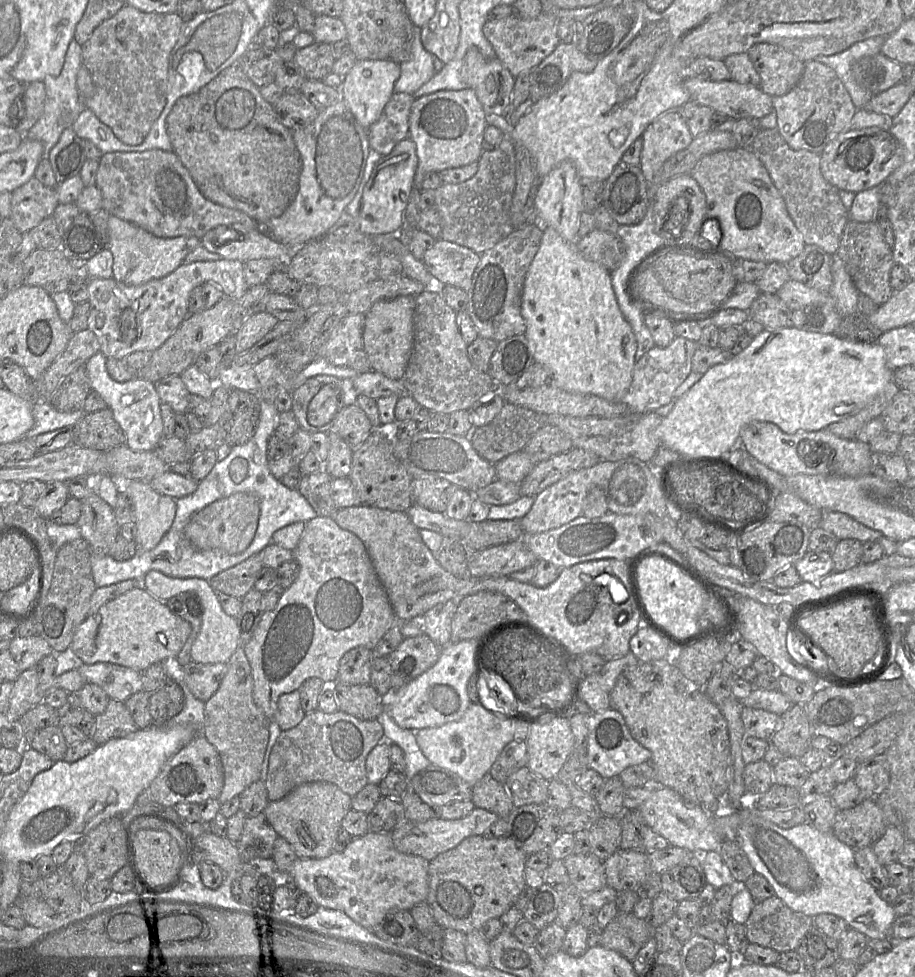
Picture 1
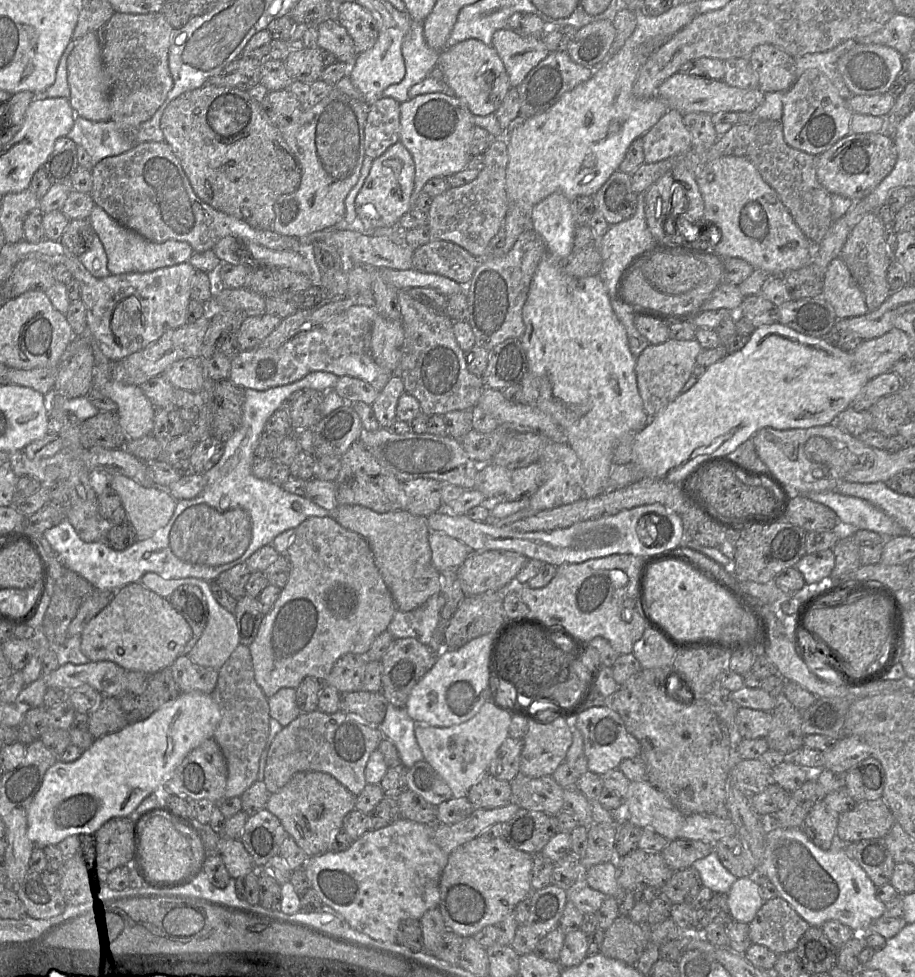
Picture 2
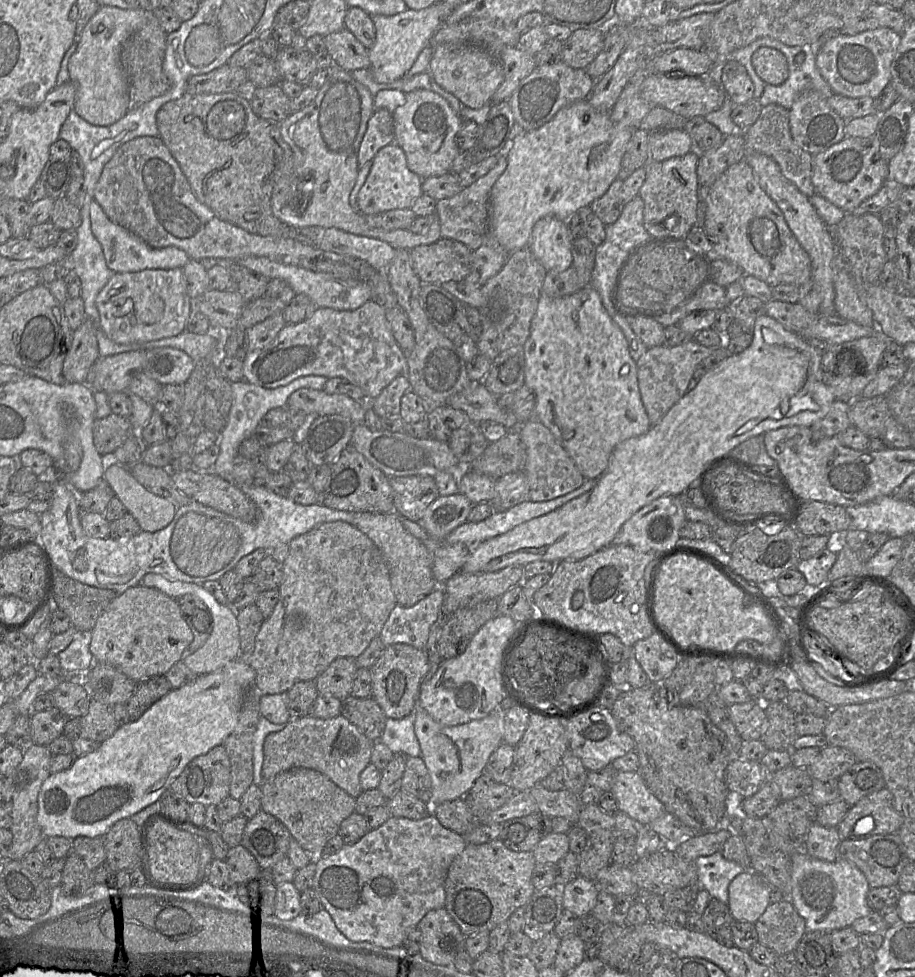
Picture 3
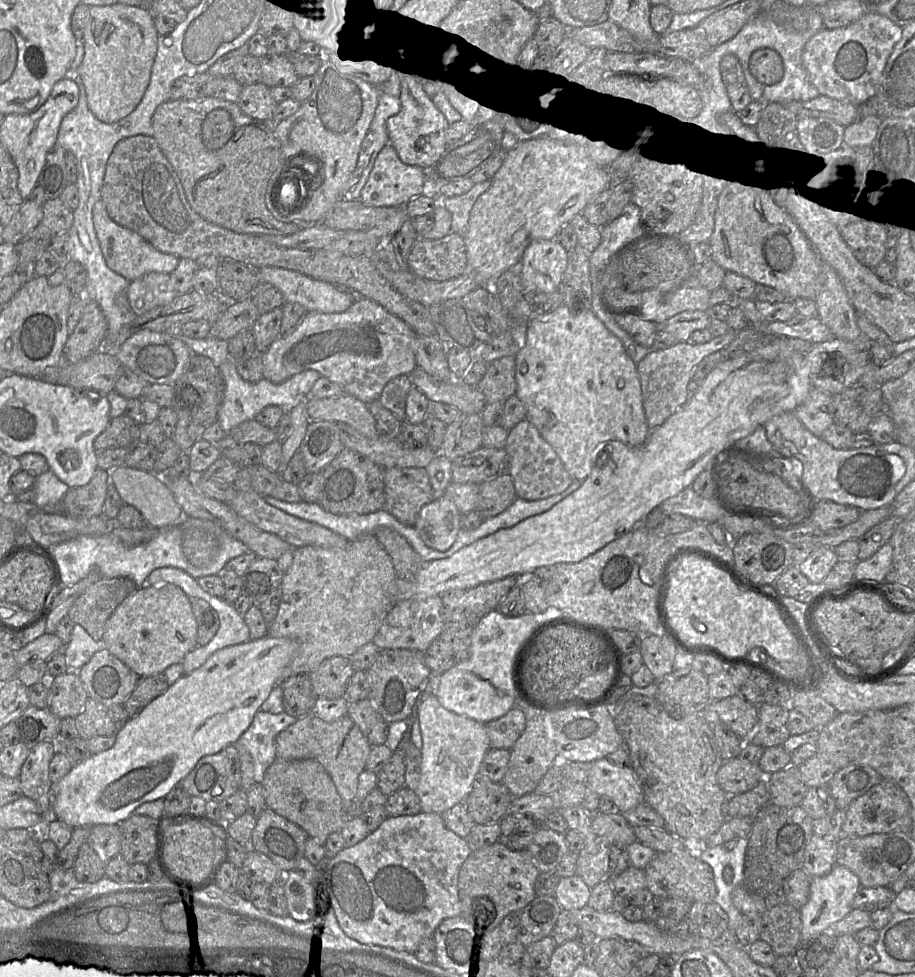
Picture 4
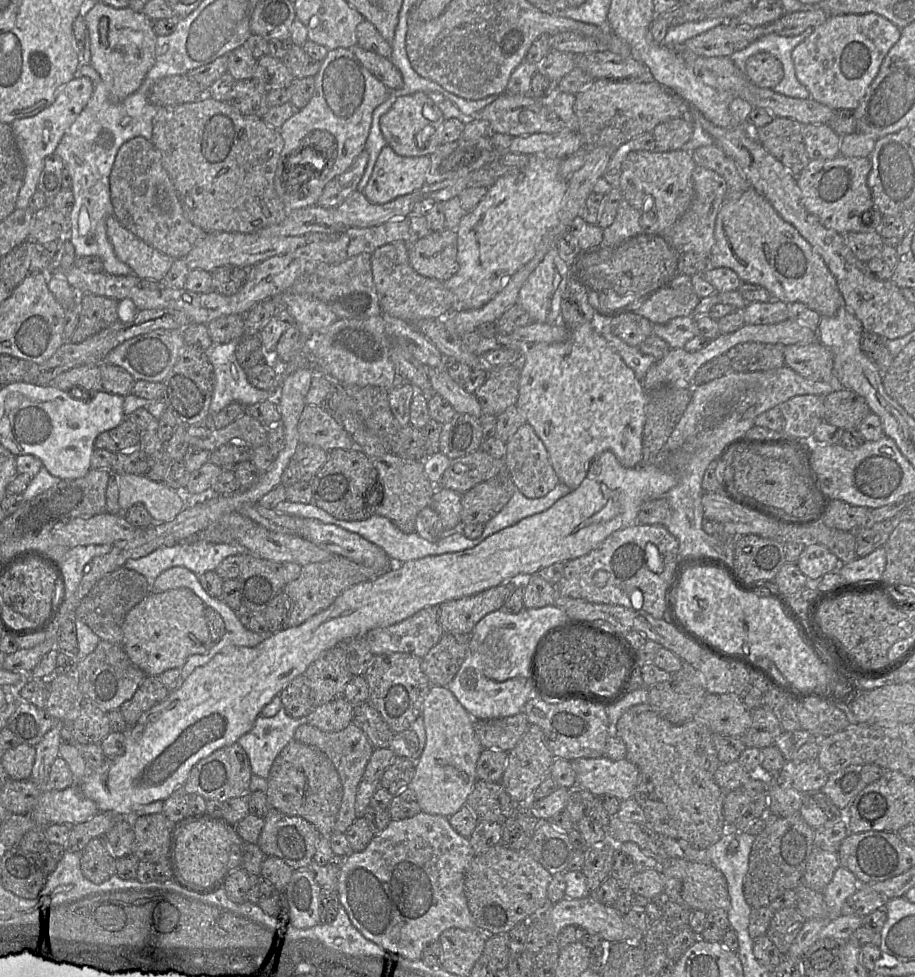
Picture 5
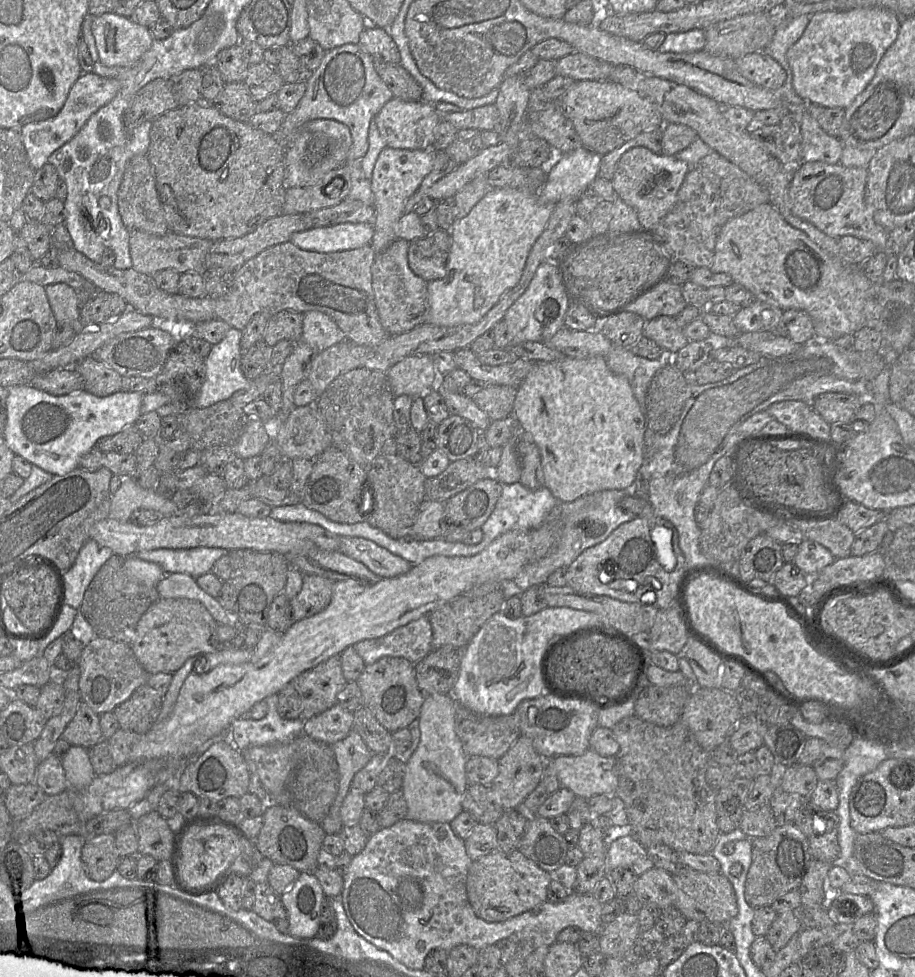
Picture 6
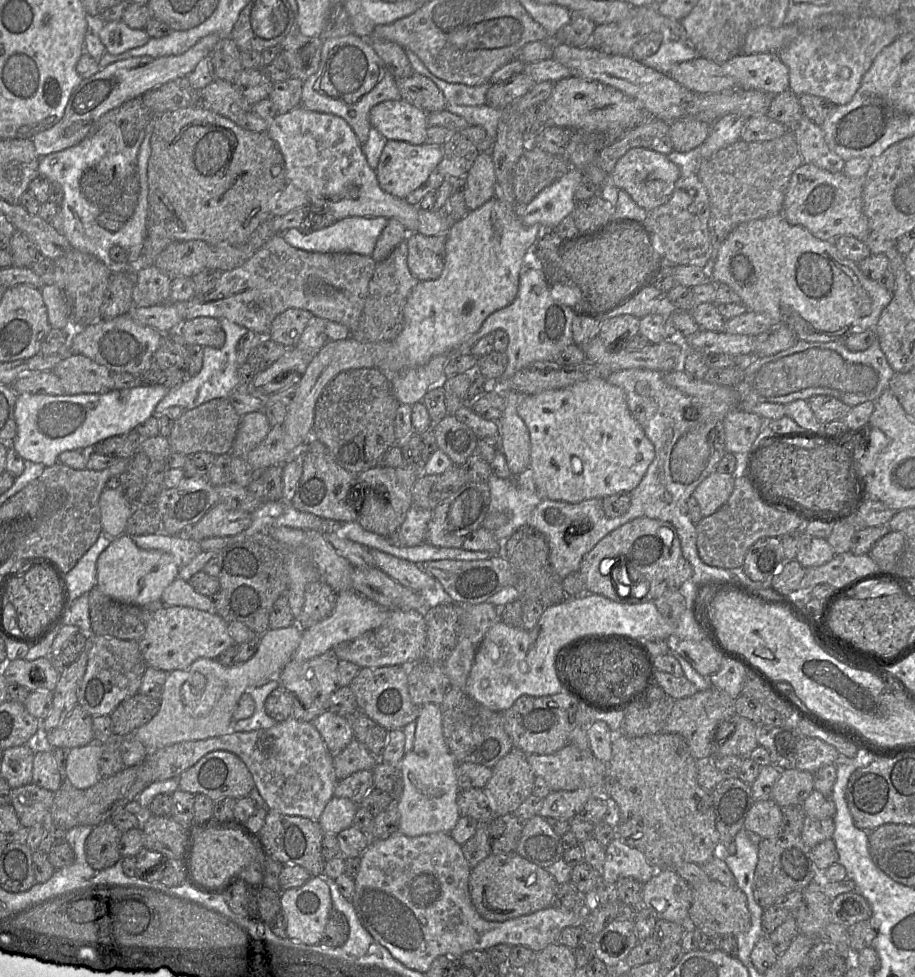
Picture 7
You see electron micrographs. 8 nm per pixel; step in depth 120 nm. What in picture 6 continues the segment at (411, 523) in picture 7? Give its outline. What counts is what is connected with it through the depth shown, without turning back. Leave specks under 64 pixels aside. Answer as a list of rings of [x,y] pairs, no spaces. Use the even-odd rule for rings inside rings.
[[[424,500],[419,507],[417,518],[412,527],[412,538],[407,539],[432,540],[442,538],[444,512],[445,502]]]

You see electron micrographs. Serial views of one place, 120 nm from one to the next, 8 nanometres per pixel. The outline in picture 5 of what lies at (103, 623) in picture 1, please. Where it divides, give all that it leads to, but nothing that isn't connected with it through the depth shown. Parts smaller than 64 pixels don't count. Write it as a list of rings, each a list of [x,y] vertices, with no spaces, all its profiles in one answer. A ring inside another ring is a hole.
[[[176,588],[149,593],[126,615],[122,648],[147,676],[181,669],[189,656],[205,654],[214,645],[206,622],[205,603],[190,589]]]

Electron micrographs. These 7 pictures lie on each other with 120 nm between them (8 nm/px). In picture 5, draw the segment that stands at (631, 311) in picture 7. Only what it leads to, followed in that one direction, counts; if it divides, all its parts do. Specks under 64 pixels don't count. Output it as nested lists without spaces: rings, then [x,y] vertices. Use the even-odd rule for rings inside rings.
[[[678,273],[669,283],[651,292],[630,309],[652,324],[662,324],[675,317],[691,316],[699,301],[691,277]]]

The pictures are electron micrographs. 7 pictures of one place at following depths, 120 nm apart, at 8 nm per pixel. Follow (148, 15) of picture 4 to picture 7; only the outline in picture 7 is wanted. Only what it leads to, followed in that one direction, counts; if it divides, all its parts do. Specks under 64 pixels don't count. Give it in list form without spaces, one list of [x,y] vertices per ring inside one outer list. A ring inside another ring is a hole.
[[[122,20],[106,22],[100,31],[106,52],[119,55],[130,49],[144,46],[150,39],[145,29],[133,29]]]

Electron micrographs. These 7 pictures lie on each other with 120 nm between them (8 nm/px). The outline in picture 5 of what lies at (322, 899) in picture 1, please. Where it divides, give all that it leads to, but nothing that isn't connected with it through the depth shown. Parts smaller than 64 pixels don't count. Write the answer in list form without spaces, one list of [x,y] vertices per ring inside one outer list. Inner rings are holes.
[[[421,811],[410,818],[391,820],[381,833],[374,835],[373,839],[364,850],[350,852],[350,854],[346,856],[345,863],[338,874],[336,891],[350,921],[365,938],[375,942],[384,949],[401,954],[408,959],[419,960],[422,958],[426,947],[439,940],[444,931],[451,928],[475,928],[475,923],[465,895],[465,876],[474,856],[475,854],[469,839],[454,830],[448,817]]]

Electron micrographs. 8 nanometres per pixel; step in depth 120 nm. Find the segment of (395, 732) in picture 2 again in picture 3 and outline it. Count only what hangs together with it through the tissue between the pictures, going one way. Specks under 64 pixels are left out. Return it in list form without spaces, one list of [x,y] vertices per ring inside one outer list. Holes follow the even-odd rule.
[[[409,714],[402,719],[387,718],[380,741],[394,754],[421,757],[421,748],[414,727],[414,714]]]

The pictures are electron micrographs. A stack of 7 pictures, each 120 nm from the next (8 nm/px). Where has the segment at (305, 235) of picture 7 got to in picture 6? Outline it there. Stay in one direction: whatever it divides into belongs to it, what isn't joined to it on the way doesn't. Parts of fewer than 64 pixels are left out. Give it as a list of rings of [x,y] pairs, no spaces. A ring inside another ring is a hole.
[[[348,222],[296,232],[290,242],[303,250],[331,253],[371,245],[374,233],[372,224]]]

